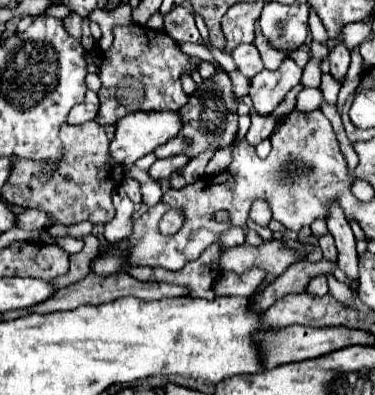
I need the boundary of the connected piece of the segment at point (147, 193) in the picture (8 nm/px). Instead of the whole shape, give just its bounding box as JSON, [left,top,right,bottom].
[127,164,163,208]

